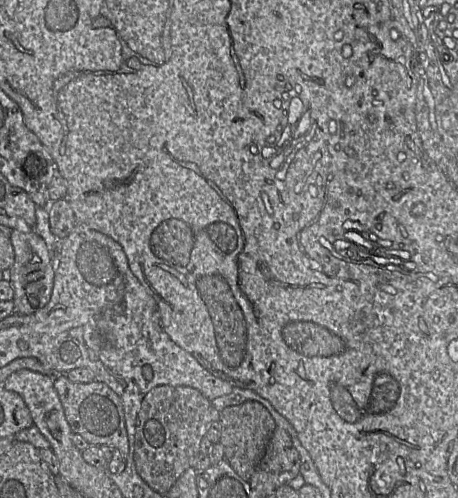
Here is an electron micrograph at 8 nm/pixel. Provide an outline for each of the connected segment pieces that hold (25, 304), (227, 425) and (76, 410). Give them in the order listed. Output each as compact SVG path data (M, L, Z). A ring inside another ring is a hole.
M13 229L9 238L14 249L14 263L6 272L6 279L14 290L13 314L30 315L49 302L54 280L53 259L45 241L34 230L22 232Z
M249 400L225 407L220 411L219 422L225 459L242 479L249 481L277 426L273 417L261 403Z
M66 374L54 375L54 386L63 405L66 419L73 433L81 435L90 445L110 445L127 457L129 440L122 402L104 382L74 383Z

